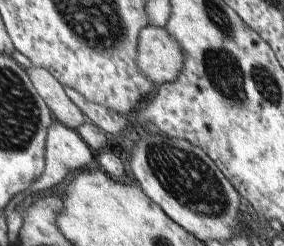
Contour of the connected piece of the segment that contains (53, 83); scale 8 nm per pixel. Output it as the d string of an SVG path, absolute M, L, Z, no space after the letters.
M34 66L24 70L37 87L38 94L48 103L54 120L74 130L87 121L85 114L72 102L63 89L64 86L51 72Z

